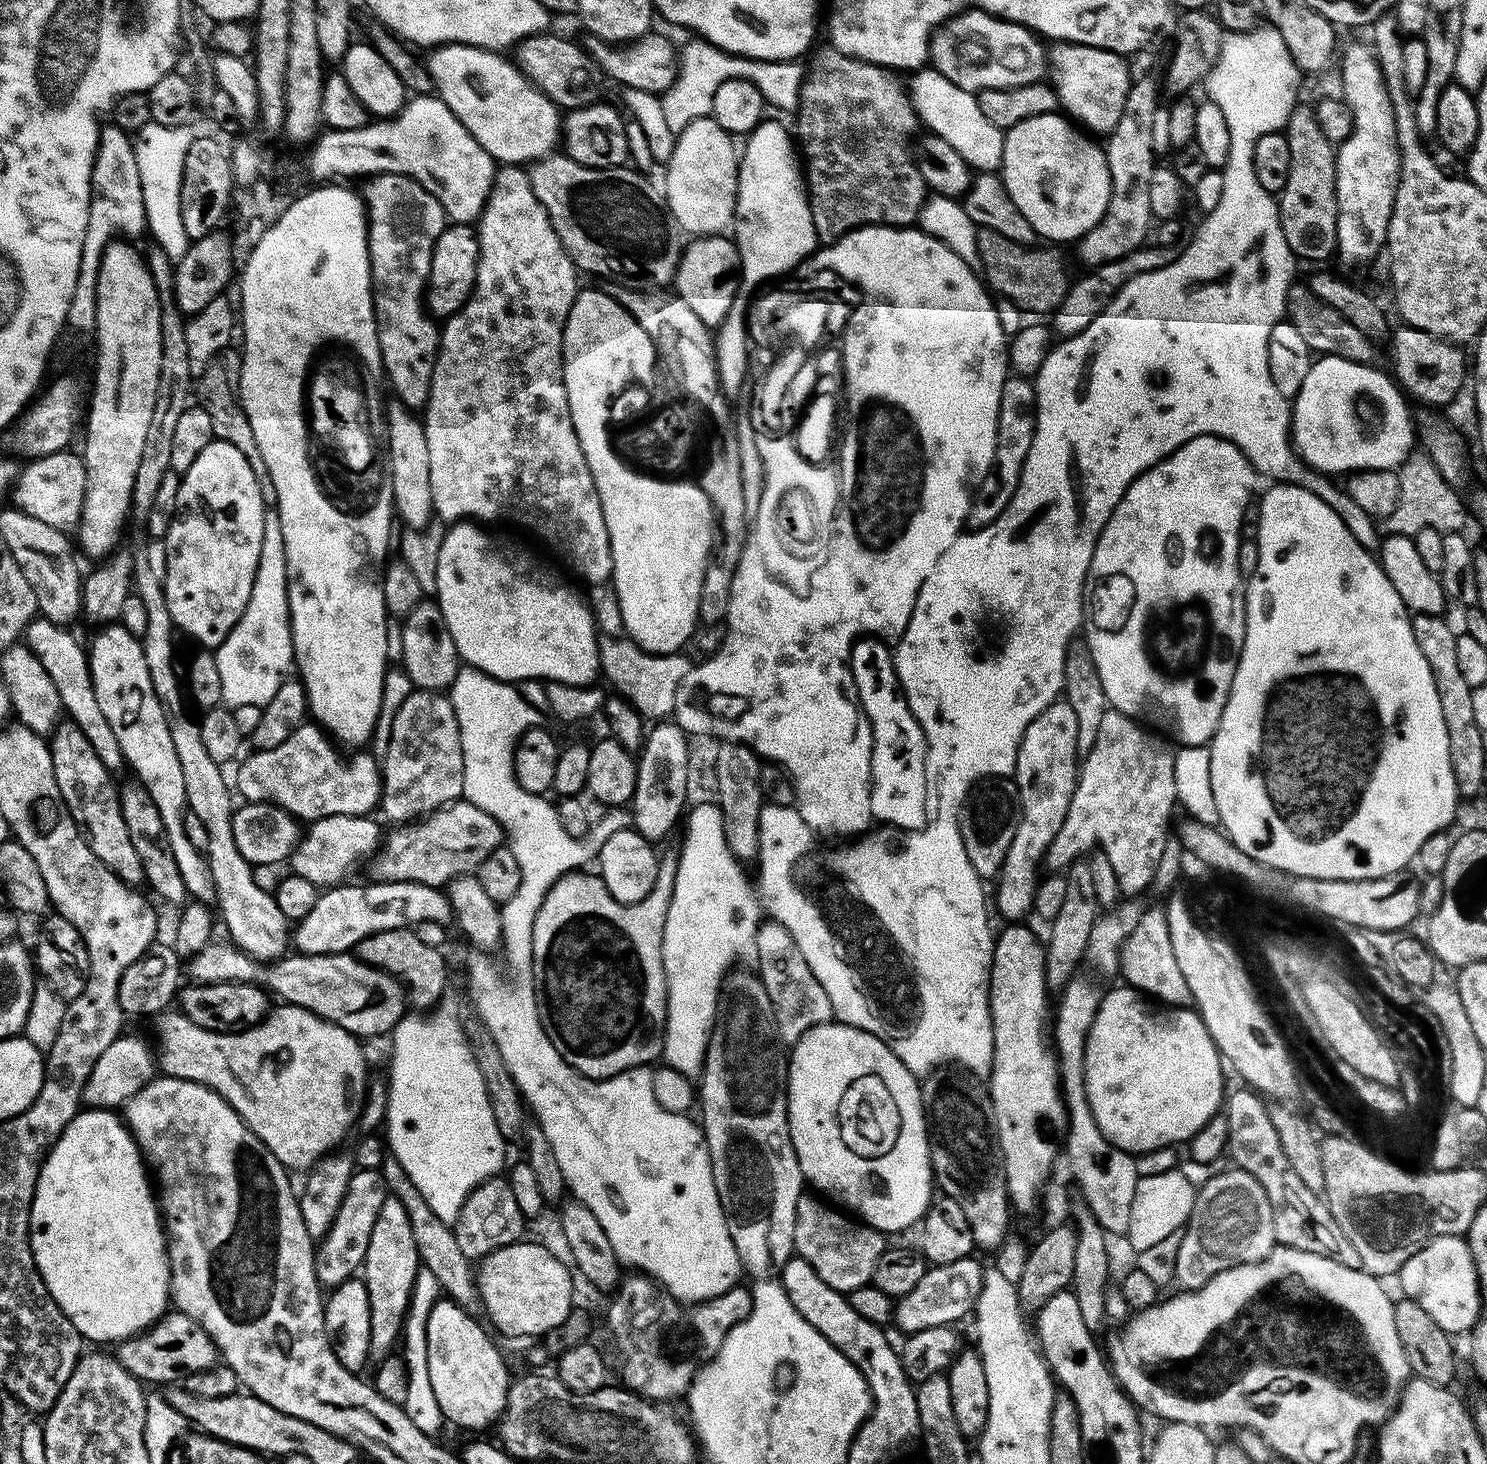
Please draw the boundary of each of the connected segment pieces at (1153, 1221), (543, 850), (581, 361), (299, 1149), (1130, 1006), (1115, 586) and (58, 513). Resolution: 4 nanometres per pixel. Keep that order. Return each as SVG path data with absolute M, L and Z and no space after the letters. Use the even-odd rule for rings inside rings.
M1179 1170L1139 1177L1134 1193L1133 1214L1126 1241L1136 1252L1148 1252L1163 1240L1177 1235L1187 1225L1196 1201L1197 1185L1191 1184Z
M464 666L457 672L455 680L451 687L448 689L448 697L451 704L454 706L455 716L458 718L460 730L460 745L463 750L464 774L463 774L463 797L472 805L478 806L479 809L486 811L491 817L503 826L505 835L508 839L508 847L517 859L519 870L521 870L521 882L518 886L518 894L514 894L514 898L510 898L510 902L506 902L500 908L501 916L501 941L502 949L504 948L504 960L508 963L508 976L503 976L490 961L487 960L487 955L480 954L480 957L473 962L468 968L468 996L476 1003L474 1008L475 1015L479 1016L481 1022L485 1024L486 1030L493 1035L494 1042L498 1044L501 1051L502 1058L505 1060L505 1065L512 1074L512 1078L520 1091L521 1097L526 1101L527 1107L534 1115L535 1123L539 1124L549 1139L550 1146L553 1147L554 1155L558 1160L558 1166L561 1167L562 1174L564 1175L567 1184L567 1191L571 1193L577 1201L585 1204L589 1208L591 1214L598 1218L598 1223L606 1232L607 1238L610 1240L610 1245L614 1248L614 1254L621 1265L633 1264L633 1269L643 1270L647 1275L651 1276L657 1284L660 1285L664 1291L668 1292L671 1296L675 1296L677 1300L684 1304L700 1304L703 1300L712 1300L716 1296L726 1294L726 1290L737 1287L741 1283L740 1276L742 1277L742 1269L740 1266L740 1259L738 1258L738 1250L734 1250L734 1242L730 1238L730 1230L726 1226L726 1218L724 1211L720 1205L718 1198L718 1190L714 1186L714 1178L712 1177L712 1163L708 1157L708 1147L704 1141L704 1134L699 1123L696 1124L691 1119L693 1118L688 1114L670 1114L670 1110L662 1110L662 1106L658 1106L658 1098L654 1098L654 1086L652 1085L652 1072L647 1067L631 1068L622 1074L612 1076L608 1080L592 1080L588 1076L583 1076L578 1070L574 1070L566 1062L566 1058L562 1058L562 1054L558 1054L558 1050L554 1050L554 1042L550 1042L550 1038L546 1034L546 1030L540 1021L538 1014L538 1006L536 1005L536 987L532 985L532 927L534 926L534 918L538 914L538 910L545 900L546 894L550 889L563 877L571 871L588 866L590 860L595 861L601 852L602 846L618 832L623 832L629 829L632 823L632 813L629 809L623 807L615 807L609 809L599 821L598 819L591 823L587 835L583 838L576 838L568 834L565 826L558 817L558 811L555 805L551 802L548 803L541 795L526 791L516 781L516 775L513 770L513 754L515 752L516 742L520 735L528 728L537 727L542 718L541 711L528 703L521 691L507 681L494 679L492 676L485 674L485 672L478 671L478 669L471 666Z
M581 291L577 295L576 301L572 304L572 309L568 315L566 322L566 330L564 331L564 385L566 386L566 394L570 402L570 414L574 422L574 430L578 434L578 442L582 446L582 454L586 454L586 462L590 466L590 474L594 478L594 486L598 490L598 498L602 502L602 514L606 518L606 530L610 534L610 546L612 547L612 579L611 583L616 590L616 597L620 603L622 610L622 622L624 623L624 631L630 639L640 648L650 653L679 653L692 636L692 631L695 630L696 624L700 620L700 611L698 610L698 602L702 594L702 578L704 571L708 565L708 557L712 550L712 542L714 539L714 513L712 506L705 503L703 496L696 489L690 487L665 487L665 484L649 483L649 480L641 480L640 477L632 476L631 472L624 471L624 468L613 460L612 453L608 453L608 446L605 444L604 438L604 405L608 401L611 393L616 392L624 383L625 377L628 377L630 372L644 372L642 364L644 359L653 359L652 342L646 330L642 330L642 326L638 326L638 322L632 315L621 306L612 296L609 296L607 291L600 292L584 292Z
M284 1002L279 1006L281 1008L273 1007L260 1023L252 1025L251 1028L246 1029L244 1032L211 1032L194 1022L190 1022L190 1018L186 1018L183 1012L179 1010L165 1011L158 1020L158 1023L160 1023L158 1068L163 1075L177 1076L183 1080L198 1082L206 1085L207 1088L215 1090L248 1123L248 1129L254 1134L258 1134L258 1138L262 1138L262 1142L270 1150L270 1154L274 1154L274 1158L278 1158L278 1162L282 1162L285 1168L289 1170L295 1170L295 1168L308 1170L311 1169L312 1165L317 1164L323 1156L327 1156L333 1150L339 1149L336 1147L343 1142L344 1135L351 1130L352 1124L354 1128L354 1125L359 1121L370 1083L368 1060L364 1057L363 1046L360 1045L363 1043L352 1033L343 1029L342 1026L338 1026L334 1022L328 1021L326 1018L320 1017L300 1005Z
M1123 987L1103 993L1085 1042L1085 1092L1090 1110L1105 1138L1124 1152L1141 1154L1180 1146L1221 1111L1226 1100L1225 1065L1199 1012L1188 1006L1157 1006L1135 988Z
M1196 436L1176 452L1171 452L1159 464L1140 475L1128 485L1126 494L1114 506L1102 534L1096 539L1092 561L1088 567L1086 581L1086 645L1092 652L1094 664L1101 678L1105 701L1115 711L1123 712L1137 722L1143 722L1153 729L1165 728L1170 735L1184 746L1204 746L1212 739L1226 706L1228 691L1240 660L1244 645L1244 589L1245 581L1239 572L1238 554L1242 539L1240 527L1244 524L1244 511L1252 500L1252 483L1258 480L1257 473L1242 454L1238 446L1220 436Z
M72 450L55 452L38 456L27 461L28 464L19 469L18 475L11 485L11 503L21 508L26 514L38 518L38 522L46 522L46 526L54 526L60 532L67 533L68 527L79 525L84 495L86 494L86 470L84 461Z

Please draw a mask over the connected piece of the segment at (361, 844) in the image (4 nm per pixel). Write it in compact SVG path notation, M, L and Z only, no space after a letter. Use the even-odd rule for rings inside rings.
M328 815L313 821L297 844L297 849L289 857L291 871L306 878L317 888L329 888L339 885L352 867L360 860L371 857L382 842L379 826L370 816ZM309 828L309 830L308 830Z

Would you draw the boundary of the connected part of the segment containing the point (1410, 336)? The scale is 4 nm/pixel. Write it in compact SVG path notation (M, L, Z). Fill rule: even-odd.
M1400 326L1400 329L1393 331L1390 336L1392 340L1392 368L1394 380L1409 397L1414 396L1426 404L1448 404L1464 388L1464 379L1470 376L1470 360L1464 357L1465 349L1459 344L1450 340L1443 340L1437 336L1426 334L1417 328Z

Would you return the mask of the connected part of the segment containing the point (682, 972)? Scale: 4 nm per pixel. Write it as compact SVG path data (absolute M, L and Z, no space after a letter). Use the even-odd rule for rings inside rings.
M709 802L709 804L700 804L696 809L689 811L686 816L686 824L688 820L688 833L684 836L684 849L681 852L678 852L678 859L676 862L676 877L674 878L674 898L670 902L670 910L666 914L666 926L664 927L664 937L662 938L662 958L664 959L664 973L666 974L666 986L668 987L668 1021L664 1024L664 1050L662 1053L662 1060L665 1065L669 1068L673 1068L674 1070L678 1070L684 1076L691 1076L693 1078L699 1077L701 1073L704 1071L704 1056L708 1052L708 1039L712 1037L712 1030L716 1023L716 1017L718 1015L718 1005L722 1000L722 985L725 983L726 977L733 971L734 965L732 963L735 960L744 960L753 955L756 951L756 930L760 927L762 923L762 917L760 917L760 904L756 901L756 892L754 889L748 885L748 880L744 877L744 872L742 869L741 861L737 860L735 856L732 855L732 851L728 848L728 839L726 838L726 834L724 833L724 816L720 812L719 807L715 803Z

